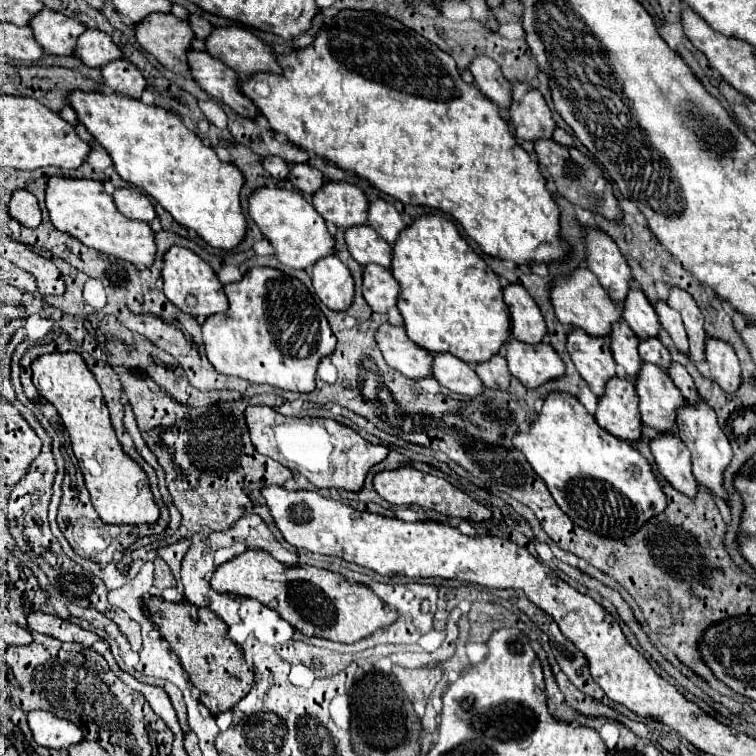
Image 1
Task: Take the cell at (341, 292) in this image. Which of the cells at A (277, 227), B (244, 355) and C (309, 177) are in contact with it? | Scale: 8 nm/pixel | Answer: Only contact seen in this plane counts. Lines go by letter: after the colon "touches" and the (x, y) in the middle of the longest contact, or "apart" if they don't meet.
A: touches (319, 259)
B: touches (313, 292)
C: apart

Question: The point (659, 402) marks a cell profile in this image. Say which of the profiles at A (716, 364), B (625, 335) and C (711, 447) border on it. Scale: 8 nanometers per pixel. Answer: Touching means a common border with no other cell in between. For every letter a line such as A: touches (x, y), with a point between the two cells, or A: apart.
A: apart
B: touches (638, 370)
C: touches (675, 415)

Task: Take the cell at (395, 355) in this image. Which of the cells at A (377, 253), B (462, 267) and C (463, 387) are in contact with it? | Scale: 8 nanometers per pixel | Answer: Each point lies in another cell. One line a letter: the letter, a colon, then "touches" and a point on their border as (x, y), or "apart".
A: apart
B: touches (415, 341)
C: touches (429, 364)

